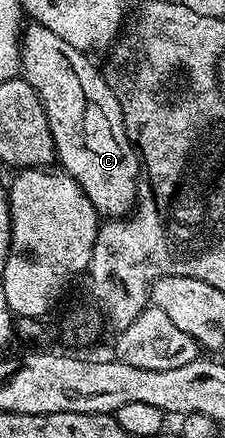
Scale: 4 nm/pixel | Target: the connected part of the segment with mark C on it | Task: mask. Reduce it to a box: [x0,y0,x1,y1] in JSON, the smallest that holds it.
[21,22,141,218]

